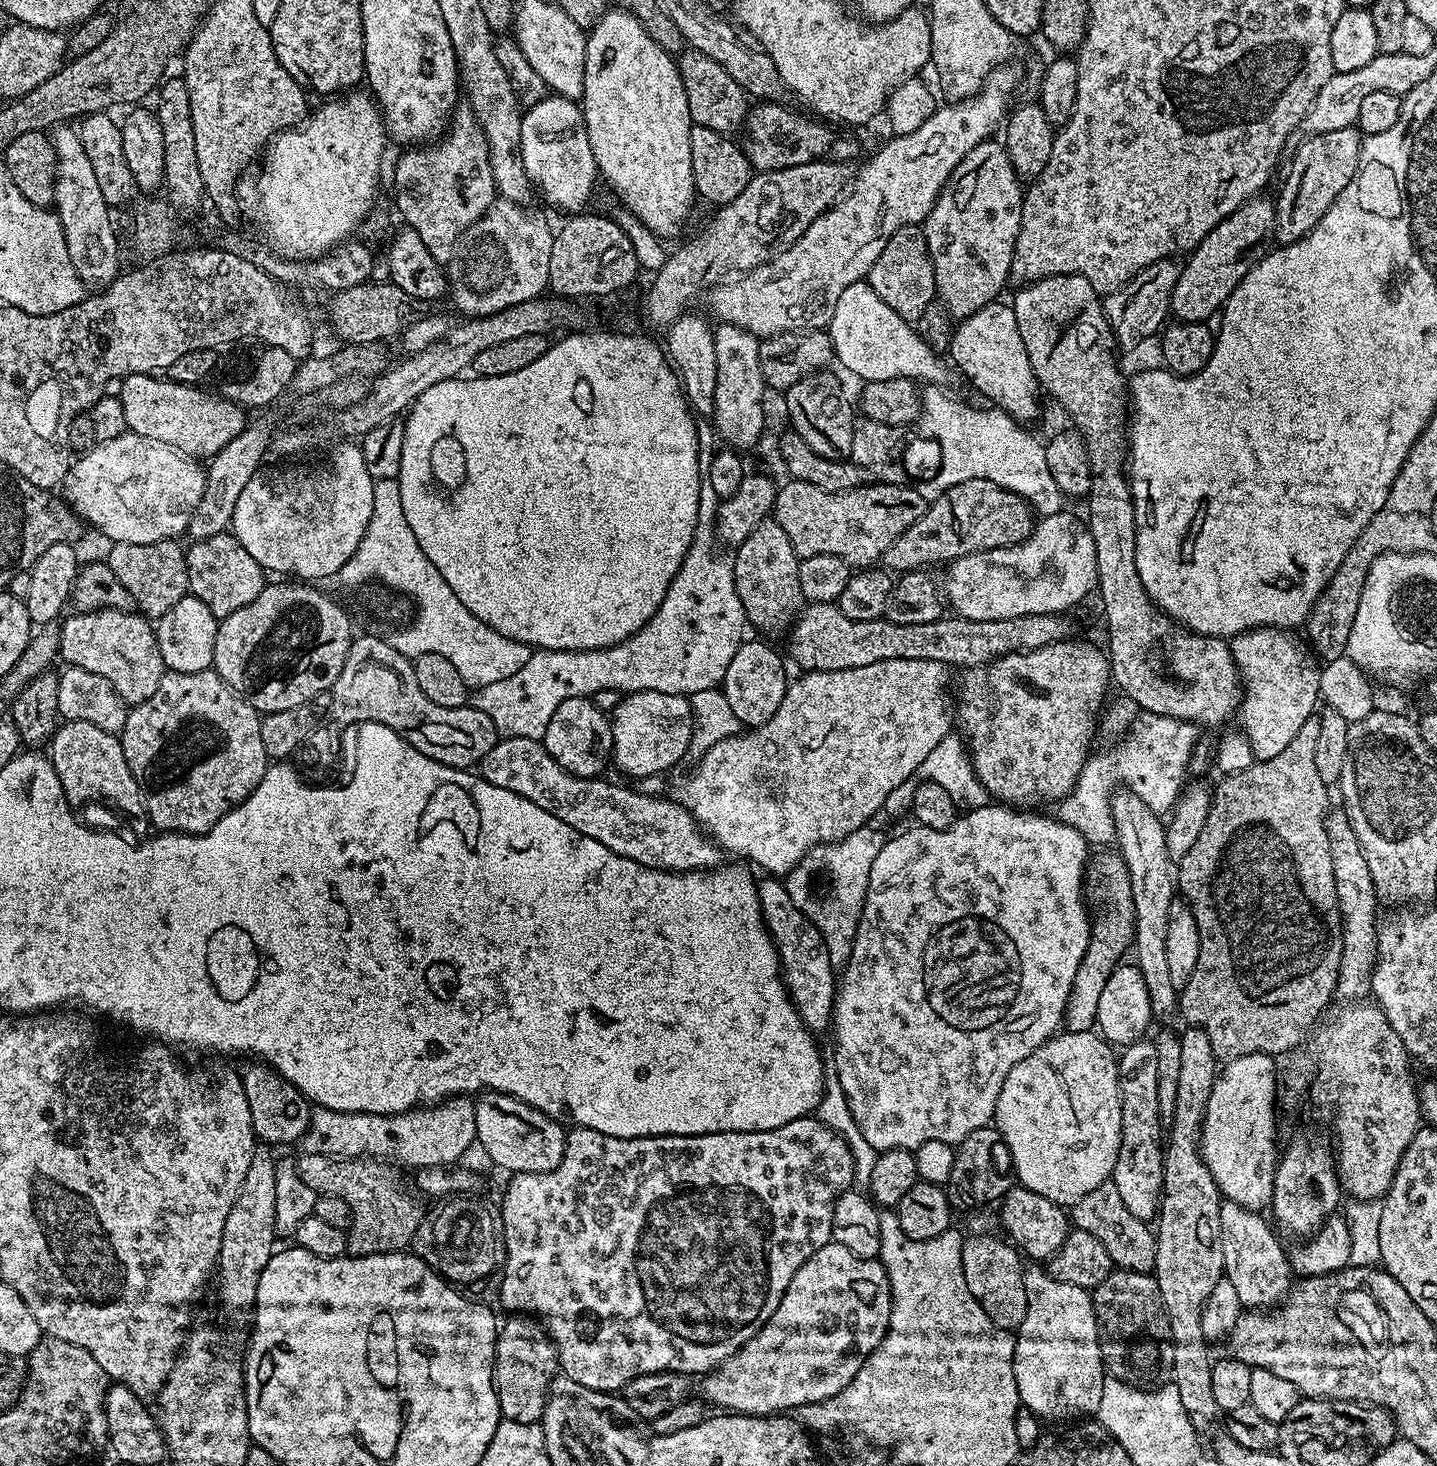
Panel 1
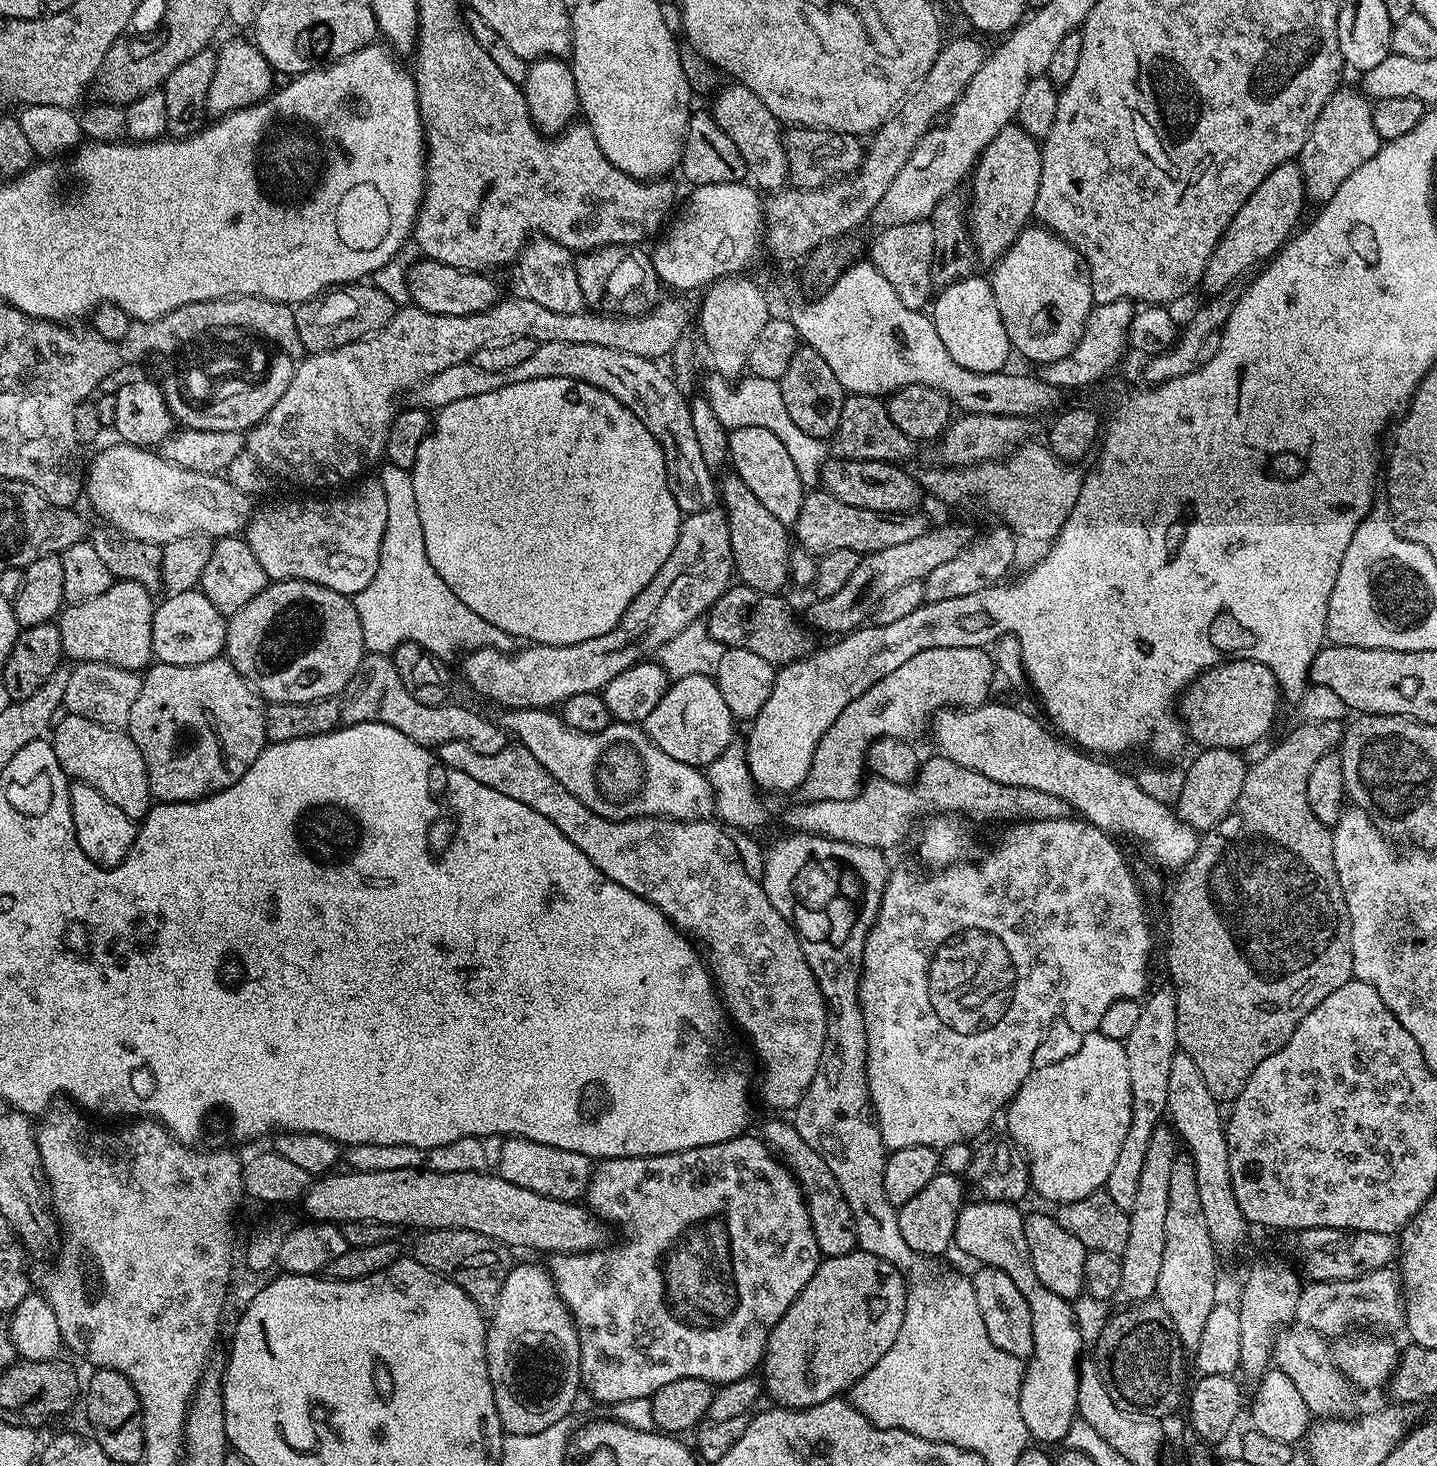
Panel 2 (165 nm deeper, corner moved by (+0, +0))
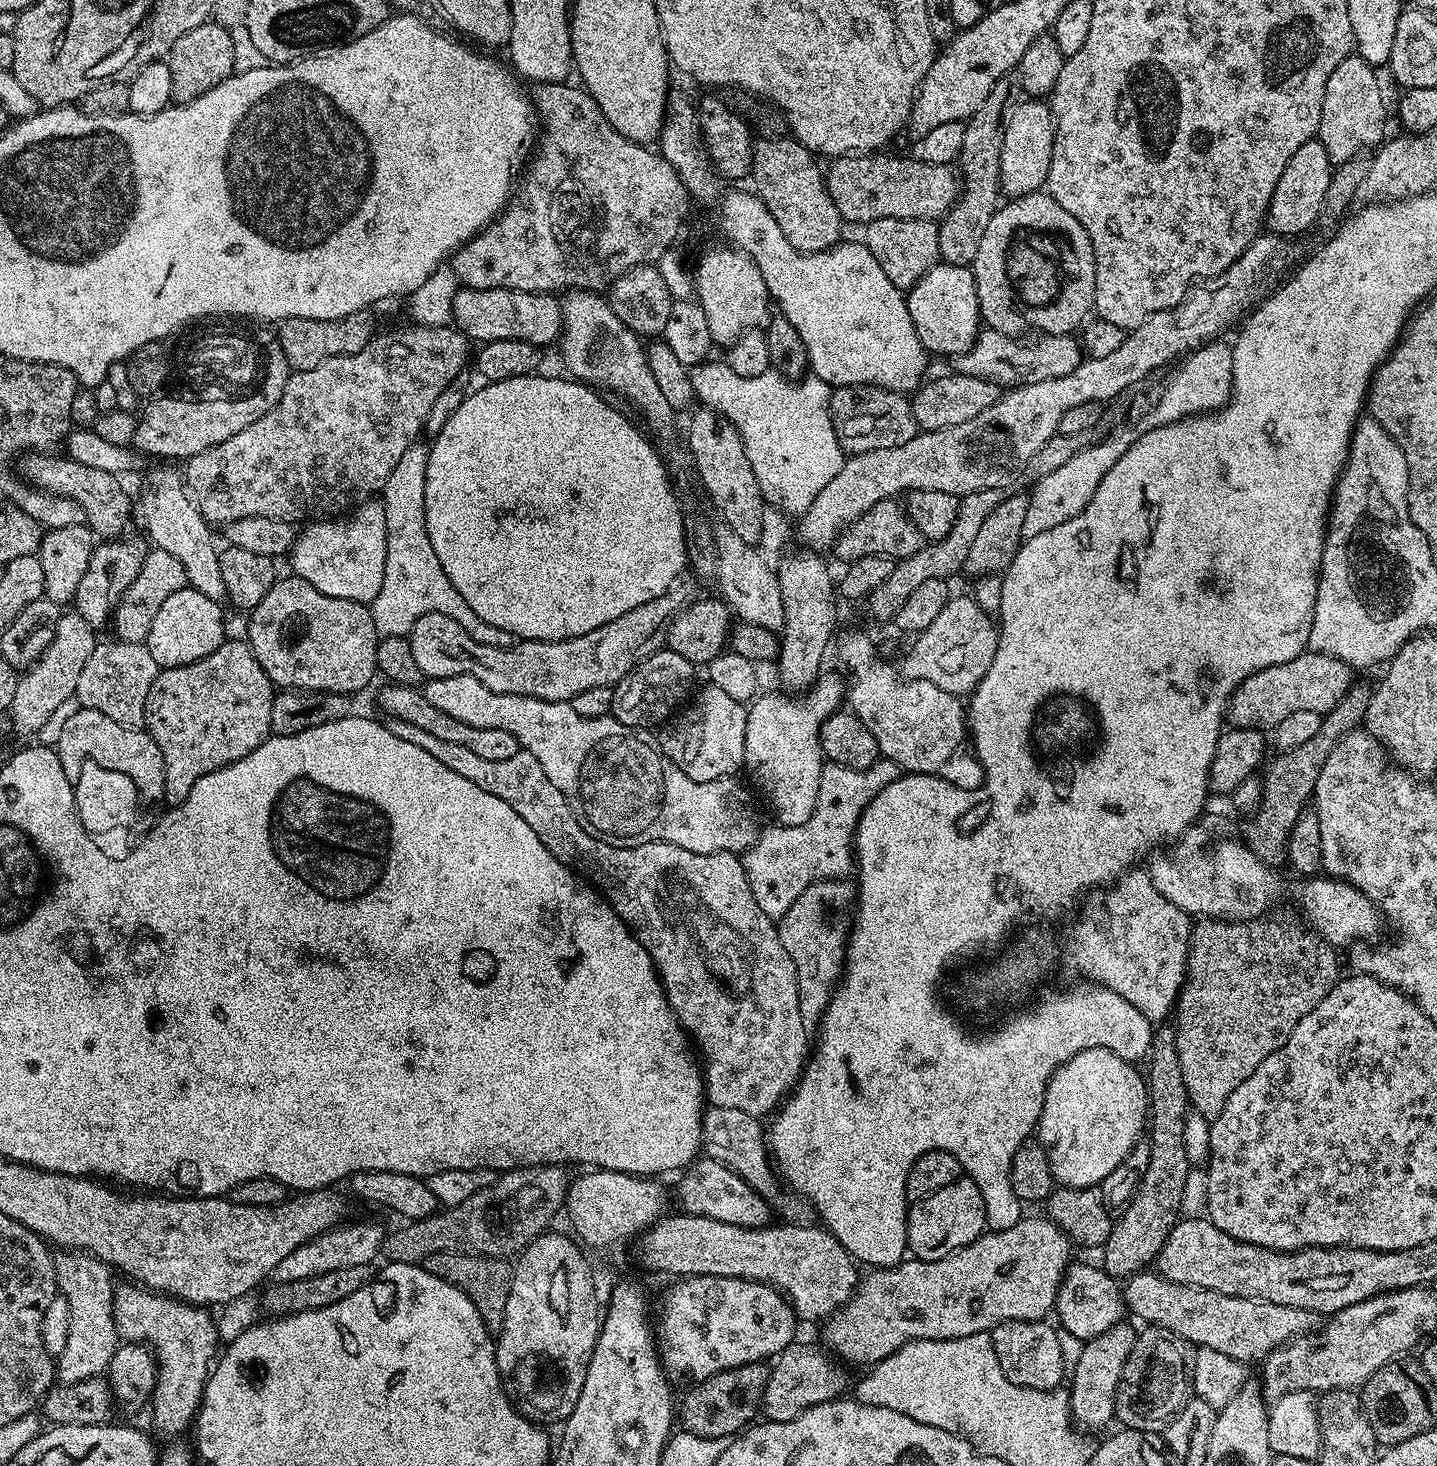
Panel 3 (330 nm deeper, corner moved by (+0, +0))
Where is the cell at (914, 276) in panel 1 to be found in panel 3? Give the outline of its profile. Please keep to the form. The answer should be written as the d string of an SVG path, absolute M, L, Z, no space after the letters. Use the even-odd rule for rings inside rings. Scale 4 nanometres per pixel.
M878 218L870 221L863 229L862 242L870 250L870 254L874 254L878 266L882 266L886 278L890 278L896 288L907 290L914 287L940 260L939 229L940 225L935 220Z

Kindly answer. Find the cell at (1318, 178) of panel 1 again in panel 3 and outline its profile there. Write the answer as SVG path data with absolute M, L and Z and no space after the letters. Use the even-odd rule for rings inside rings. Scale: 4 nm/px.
M1353 54L1338 62L1334 74L1330 74L1330 82L1326 82L1318 138L1322 146L1326 146L1326 154L1333 165L1361 155L1368 150L1364 148L1375 149L1385 139L1384 123L1388 120L1388 112L1384 109L1384 92L1376 72L1373 65Z

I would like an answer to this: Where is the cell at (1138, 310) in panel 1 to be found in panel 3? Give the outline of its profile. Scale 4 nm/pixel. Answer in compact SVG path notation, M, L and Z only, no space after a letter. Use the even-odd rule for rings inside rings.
M985 327L975 342L955 357L954 364L959 375L993 380L997 386L1012 386L1046 382L1046 378L1062 378L1062 374L1071 374L1078 370L1081 359L1082 344L1075 335L1040 334L1035 338L1017 338Z

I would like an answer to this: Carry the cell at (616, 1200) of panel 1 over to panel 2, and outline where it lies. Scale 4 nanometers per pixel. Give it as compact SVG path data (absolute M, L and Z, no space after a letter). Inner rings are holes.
M752 1134L735 1136L733 1140L726 1142L698 1146L661 1156L627 1156L601 1160L592 1168L586 1204L592 1215L605 1225L617 1224L624 1231L624 1241L609 1252L593 1250L553 1255L550 1271L558 1294L576 1324L580 1343L580 1382L583 1391L589 1392L594 1399L601 1400L604 1404L624 1404L627 1400L647 1401L662 1386L682 1378L698 1378L716 1386L723 1386L733 1384L735 1380L741 1380L744 1376L753 1375L761 1367L764 1359L768 1333L782 1318L782 1314L790 1310L790 1306L806 1286L806 1282L810 1282L822 1259L820 1247L814 1238L808 1207L804 1205L804 1194L796 1183L796 1177L777 1159L763 1139L756 1137L755 1140Z

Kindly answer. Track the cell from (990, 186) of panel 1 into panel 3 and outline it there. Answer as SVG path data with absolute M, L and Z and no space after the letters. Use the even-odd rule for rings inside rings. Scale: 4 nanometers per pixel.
M1024 98L1014 110L1010 110L1010 118L1006 122L1006 130L1002 138L1002 166L1000 167L1000 191L1005 197L1015 198L1039 192L1048 183L1050 158L1054 150L1054 134L1056 121L1052 118L1051 107L1040 98Z

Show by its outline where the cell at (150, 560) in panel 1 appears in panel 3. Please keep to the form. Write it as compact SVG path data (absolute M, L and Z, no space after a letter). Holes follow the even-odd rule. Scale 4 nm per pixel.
M36 454L32 458L33 460L28 464L27 479L37 489L55 494L63 493L74 502L78 502L78 506L82 506L88 527L92 529L93 537L107 542L125 535L124 527L128 524L128 515L134 512L134 504L133 501L132 504L128 501L128 496L124 493L124 488L120 485L121 481L117 477L94 466L82 466L71 458L55 460L52 454Z

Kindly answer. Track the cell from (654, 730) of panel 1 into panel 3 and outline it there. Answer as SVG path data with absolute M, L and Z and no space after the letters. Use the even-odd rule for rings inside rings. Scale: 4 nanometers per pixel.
M705 686L704 689L697 691L659 729L658 739L662 750L666 754L666 758L670 758L670 762L674 762L674 766L678 766L678 770L682 770L682 774L686 774L690 778L694 778L698 782L710 782L711 780L723 780L732 778L737 775L739 768L745 767L744 751L746 750L746 718L748 717L748 708L741 701L730 698L730 694L724 693L722 690L711 686Z

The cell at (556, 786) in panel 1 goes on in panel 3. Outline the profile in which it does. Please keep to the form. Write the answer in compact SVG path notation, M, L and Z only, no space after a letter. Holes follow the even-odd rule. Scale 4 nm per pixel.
M389 719L387 725L390 734L398 734L398 738L402 738L405 742L414 742L414 746L422 746L422 750L426 750L426 754L434 754L434 758L438 758L438 762L442 762L442 766L454 770L454 774L474 782L474 786L482 786L482 790L494 794L494 798L502 798L502 802L506 802L506 806L510 806L510 810L514 810L514 814L518 814L518 818L525 820L526 826L530 826L530 830L534 830L534 834L538 834L538 838L542 838L542 846L546 846L546 850L550 850L550 854L554 854L554 858L558 858L558 862L562 862L583 879L595 885L601 897L611 904L620 919L632 929L635 936L642 942L642 946L646 946L650 958L656 963L660 982L664 985L664 996L672 1008L672 1013L680 1020L684 1031L690 1034L691 1039L695 1043L696 1040L700 1043L700 1048L704 1051L705 1058L708 1059L708 1065L706 1063L703 1065L702 1075L704 1078L704 1095L711 1107L743 1110L745 1114L764 1118L767 1112L769 1114L775 1113L783 1105L786 1097L796 1087L806 1067L806 1061L810 1056L810 1044L808 1048L810 1033L803 1028L801 1011L798 1010L799 983L796 980L794 962L790 960L790 955L782 946L779 930L773 917L768 916L762 910L762 906L758 906L758 902L754 902L754 894L750 890L750 882L746 878L744 861L737 853L711 852L710 854L700 854L694 850L682 850L682 846L674 846L661 840L646 842L642 846L634 846L633 848L619 848L613 844L607 844L597 836L593 836L584 827L580 817L568 805L568 799L564 797L562 790L558 790L558 786L554 786L554 782L550 782L546 778L546 774L542 770L542 762L538 762L538 758L534 758L534 754L521 750L518 754L514 754L514 758L505 758L503 762L486 762L486 758L480 757L479 754L473 754L468 747L458 746L455 742L442 742L442 738L434 738L434 734L426 734L426 730L418 730L418 726L410 726L410 722Z

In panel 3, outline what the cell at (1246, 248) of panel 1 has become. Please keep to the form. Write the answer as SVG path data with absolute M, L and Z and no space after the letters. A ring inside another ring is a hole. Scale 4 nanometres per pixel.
M1313 138L1298 146L1294 158L1286 162L1286 170L1282 170L1278 186L1274 186L1272 201L1268 207L1266 224L1275 235L1281 238L1300 236L1312 223L1315 225L1319 221L1333 167L1332 159L1326 154L1326 146L1322 146L1319 138Z

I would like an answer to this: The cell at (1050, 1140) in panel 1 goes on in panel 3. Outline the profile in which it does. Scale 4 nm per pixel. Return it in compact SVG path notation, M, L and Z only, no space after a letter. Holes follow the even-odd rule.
M1083 1048L1078 1054L1074 1054L1074 1058L1070 1058L1061 1068L1057 1068L1055 1074L1049 1078L1044 1091L1040 1120L1036 1123L1035 1135L1038 1137L1038 1143L1048 1158L1048 1169L1052 1171L1053 1181L1057 1185L1065 1188L1094 1188L1103 1184L1110 1174L1110 1170L1115 1170L1118 1162L1122 1162L1122 1158L1126 1158L1126 1154L1130 1154L1133 1146L1140 1141L1146 1128L1146 1121L1150 1116L1150 1101L1145 1077L1142 1075L1141 1069L1139 1072L1136 1068L1139 1067L1133 1061L1118 1058L1118 1054L1114 1054L1105 1048Z

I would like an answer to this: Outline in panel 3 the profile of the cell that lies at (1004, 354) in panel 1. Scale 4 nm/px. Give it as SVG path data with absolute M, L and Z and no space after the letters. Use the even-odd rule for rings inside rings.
M938 262L914 287L907 289L906 299L910 312L910 322L914 324L914 330L918 334L920 345L929 353L935 354L936 351L940 351L944 356L955 358L961 352L965 352L982 331L978 290L971 267L963 268L957 264Z

